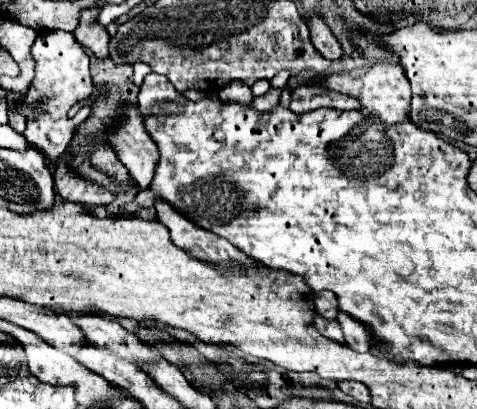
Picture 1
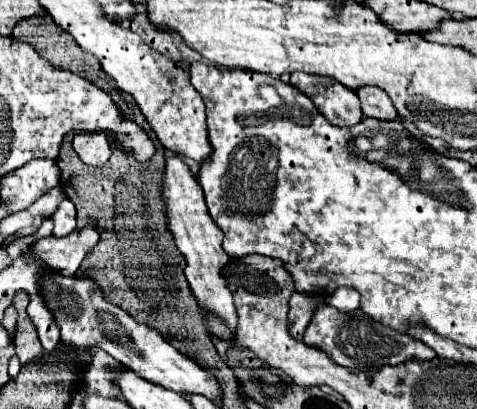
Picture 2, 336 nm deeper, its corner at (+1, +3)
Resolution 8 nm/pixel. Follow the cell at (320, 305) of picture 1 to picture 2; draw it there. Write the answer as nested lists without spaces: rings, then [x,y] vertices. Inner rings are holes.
[[[292,293],[290,297],[290,311],[288,311],[288,331],[294,339],[302,339],[304,329],[310,323],[310,317],[318,305],[318,299],[308,293]]]

